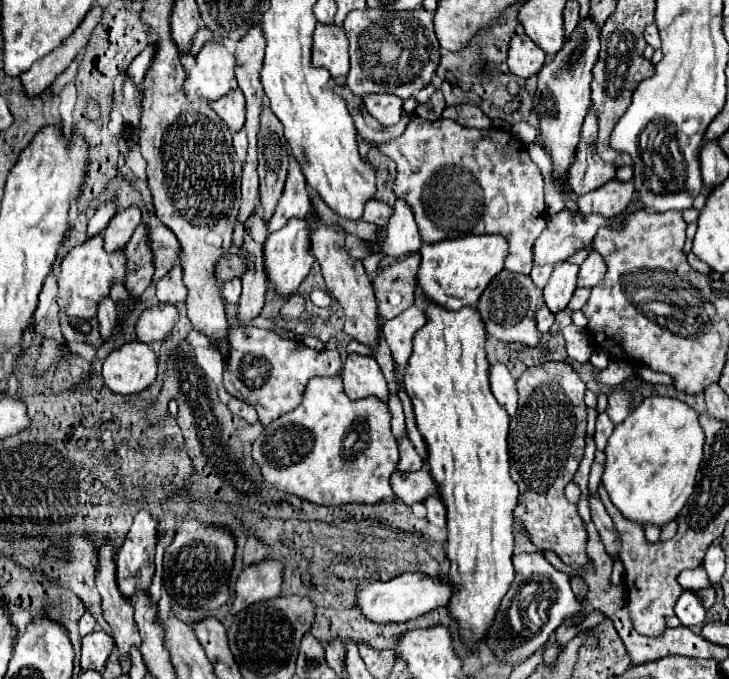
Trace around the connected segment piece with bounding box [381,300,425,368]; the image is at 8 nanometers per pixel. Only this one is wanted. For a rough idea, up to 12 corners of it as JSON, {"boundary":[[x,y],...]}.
{"boundary":[[419,300],[381,332],[399,368],[407,366],[411,340],[425,324]]}

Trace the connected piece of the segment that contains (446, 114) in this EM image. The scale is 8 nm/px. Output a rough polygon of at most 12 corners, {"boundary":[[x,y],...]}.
{"boundary":[[475,104],[447,106],[441,118],[463,126],[491,128],[491,118]]}

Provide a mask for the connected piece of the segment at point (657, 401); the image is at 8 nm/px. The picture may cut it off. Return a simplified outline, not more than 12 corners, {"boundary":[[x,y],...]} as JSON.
{"boundary":[[677,398],[615,426],[603,484],[663,526],[693,494],[705,434]]}

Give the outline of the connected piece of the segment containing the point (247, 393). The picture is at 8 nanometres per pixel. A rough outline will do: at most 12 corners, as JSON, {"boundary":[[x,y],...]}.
{"boundary":[[273,330],[229,332],[227,392],[263,426],[297,408],[315,376],[341,376],[337,350]]}

